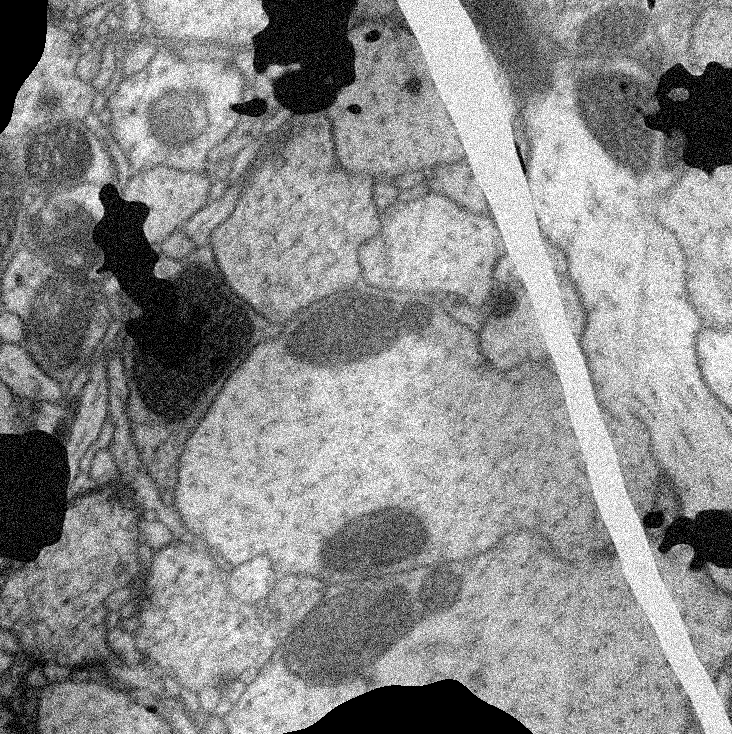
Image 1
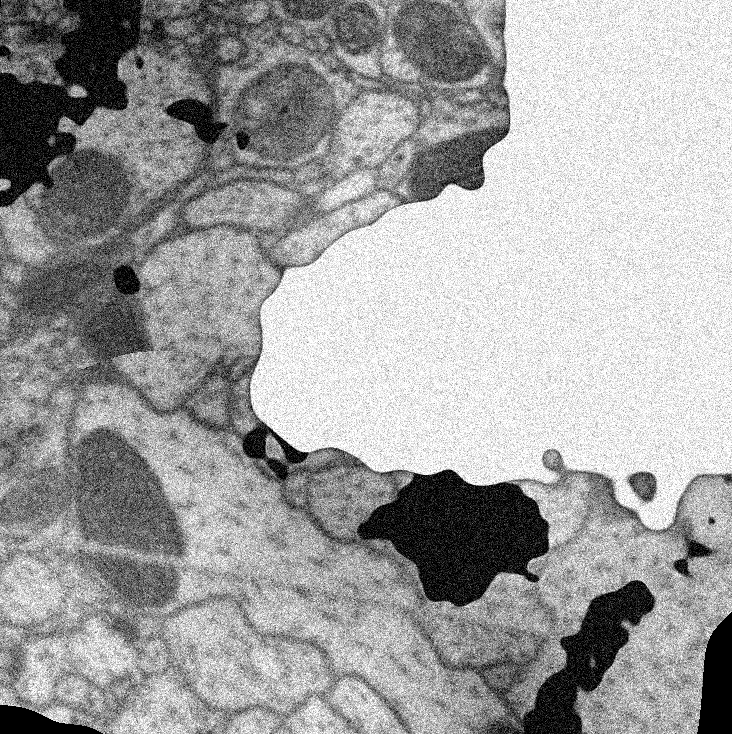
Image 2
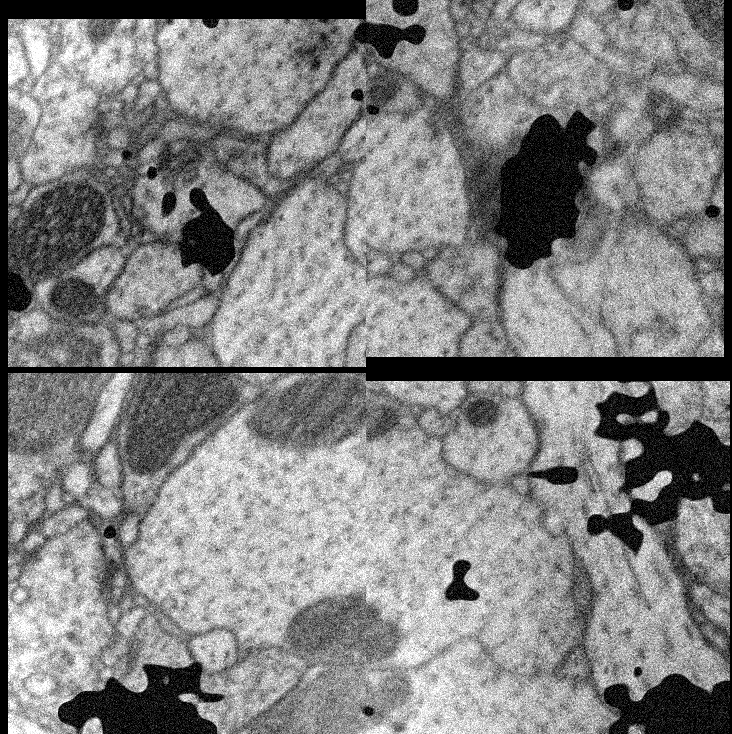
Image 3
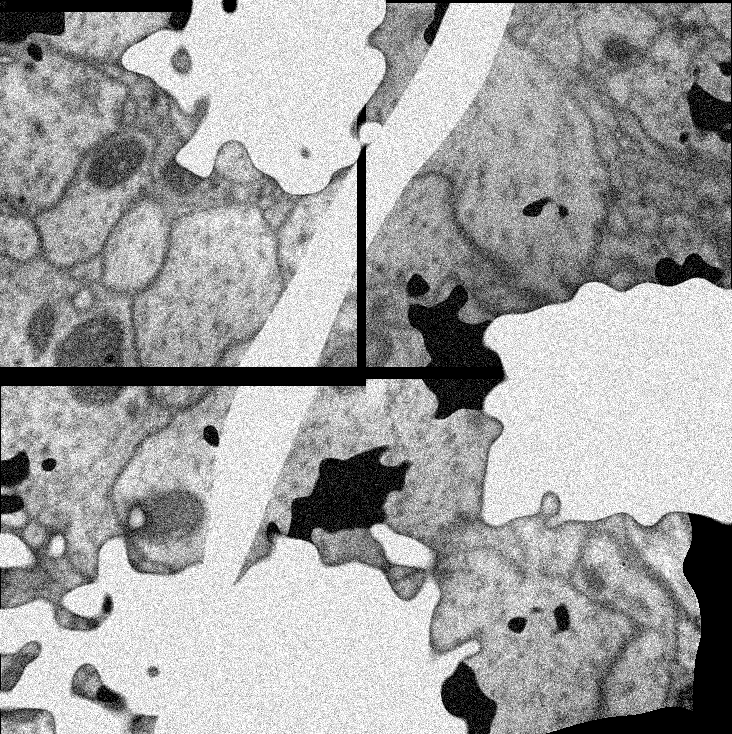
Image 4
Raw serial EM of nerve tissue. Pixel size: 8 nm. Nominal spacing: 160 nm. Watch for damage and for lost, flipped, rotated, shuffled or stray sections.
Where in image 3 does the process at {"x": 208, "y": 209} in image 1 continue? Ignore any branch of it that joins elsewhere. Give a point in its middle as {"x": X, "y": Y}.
{"x": 198, "y": 315}

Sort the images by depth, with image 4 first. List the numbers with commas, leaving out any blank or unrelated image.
4, 2, 1, 3

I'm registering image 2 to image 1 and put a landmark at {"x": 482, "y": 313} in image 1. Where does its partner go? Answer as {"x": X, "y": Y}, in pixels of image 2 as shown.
{"x": 346, "y": 462}

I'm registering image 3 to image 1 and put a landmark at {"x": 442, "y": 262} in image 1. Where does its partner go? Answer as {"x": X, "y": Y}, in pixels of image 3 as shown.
{"x": 415, "y": 338}

